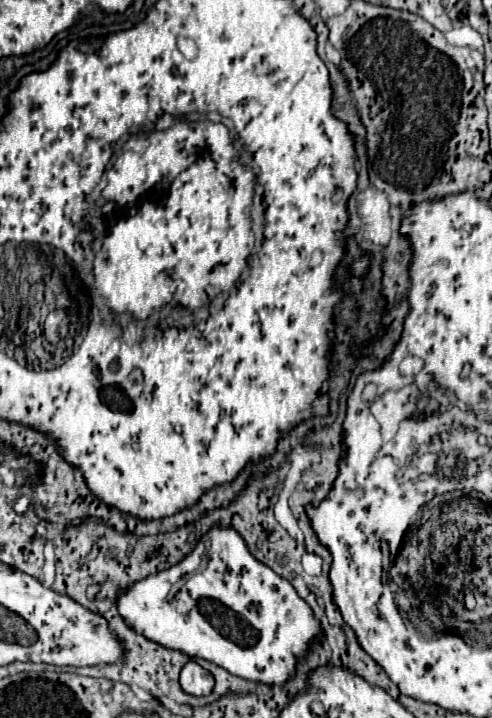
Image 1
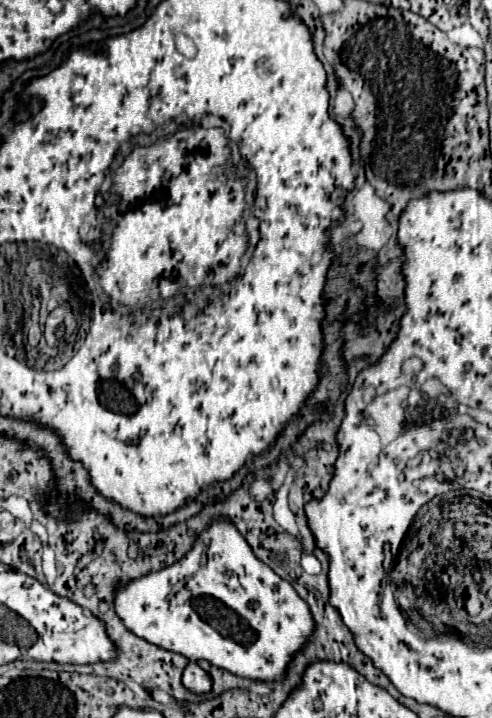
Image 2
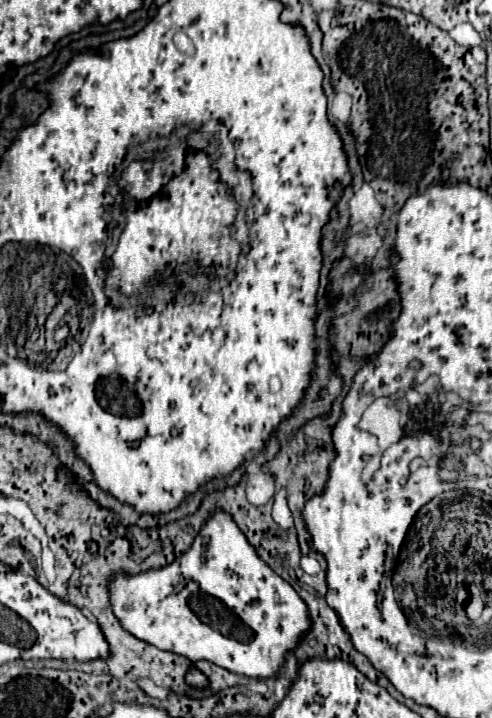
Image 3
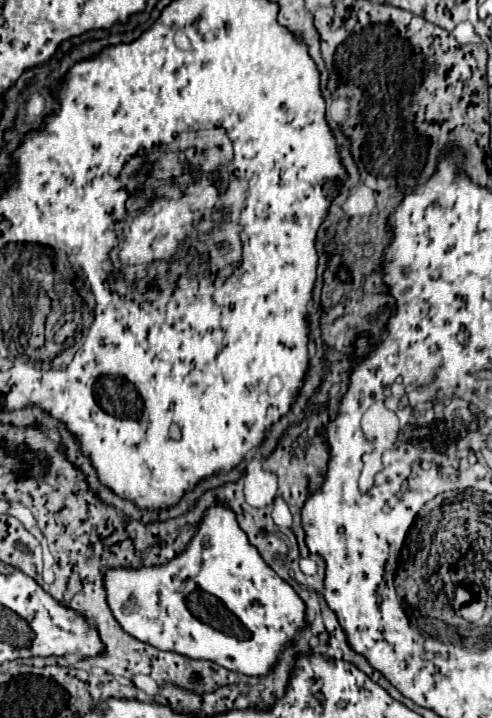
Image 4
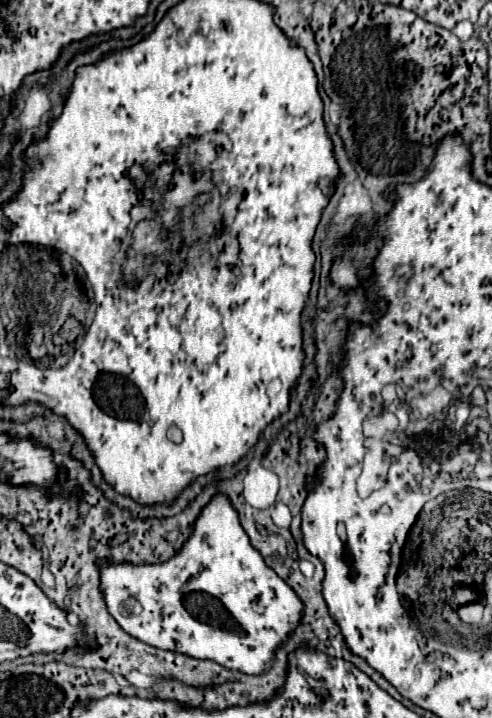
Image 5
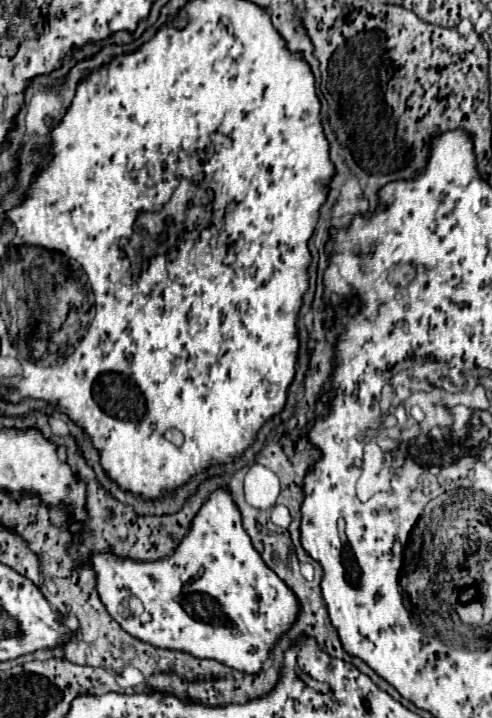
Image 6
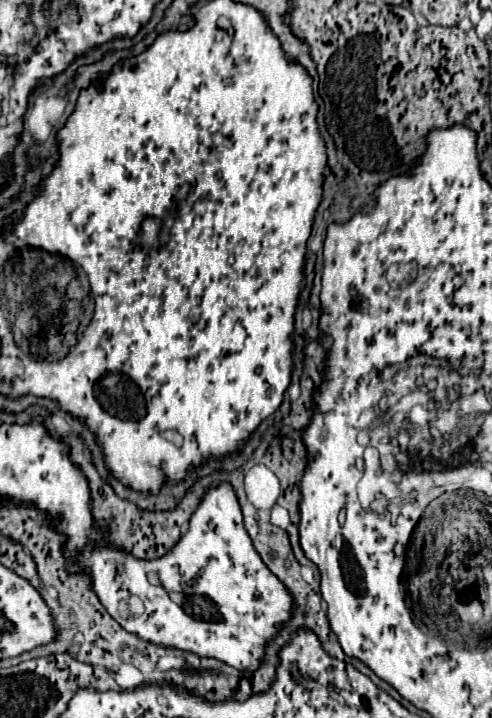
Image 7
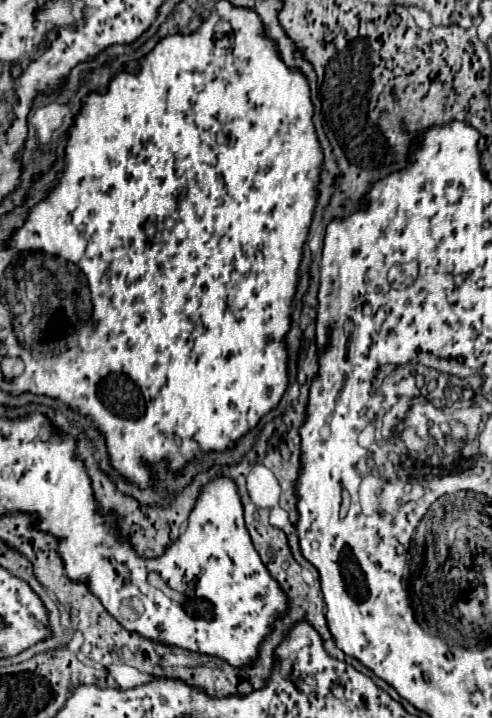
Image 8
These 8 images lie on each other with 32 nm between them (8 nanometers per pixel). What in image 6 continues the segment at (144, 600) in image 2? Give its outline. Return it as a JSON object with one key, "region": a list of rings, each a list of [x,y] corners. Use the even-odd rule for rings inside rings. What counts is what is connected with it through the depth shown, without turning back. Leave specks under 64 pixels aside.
{"region":[[[216,490],[192,520],[192,528],[170,558],[156,562],[120,560],[114,554],[92,556],[98,576],[98,594],[110,616],[134,638],[156,648],[180,650],[196,658],[212,658],[228,668],[256,674],[270,656],[274,644],[296,622],[300,602],[294,592],[264,564],[242,528],[240,512],[228,490]],[[130,598],[142,602],[142,614],[130,612]]]}

